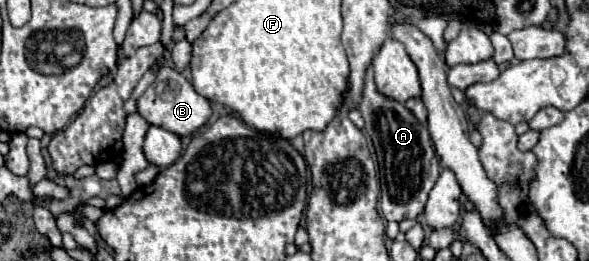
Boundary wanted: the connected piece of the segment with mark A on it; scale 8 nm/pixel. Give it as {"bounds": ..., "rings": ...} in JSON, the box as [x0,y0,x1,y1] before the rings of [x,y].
{"bounds":[359,66,439,222],"rings":[[[373,66],[365,72],[363,98],[359,102],[359,112],[365,120],[365,132],[371,136],[381,178],[381,214],[385,220],[401,222],[405,218],[417,218],[427,202],[427,196],[439,178],[439,164],[435,160],[435,150],[427,126],[423,126],[405,104],[381,94],[373,80]]]}

